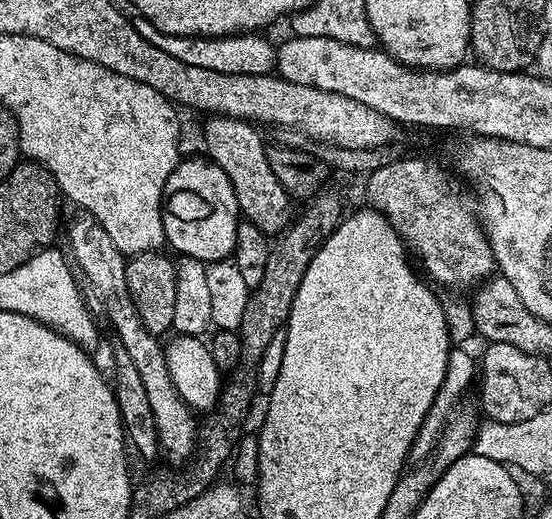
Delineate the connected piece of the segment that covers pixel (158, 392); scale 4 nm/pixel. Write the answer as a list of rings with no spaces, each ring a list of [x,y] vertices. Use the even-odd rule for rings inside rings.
[[[130,290],[126,291],[123,296],[117,297],[117,301],[113,301],[113,305],[109,305],[109,301],[107,301],[102,305],[102,308],[120,339],[118,341],[120,348],[127,351],[135,369],[139,371],[143,387],[146,388],[147,399],[150,400],[160,448],[164,452],[166,450],[173,459],[186,460],[195,449],[197,425],[193,423],[192,410],[180,399],[172,383],[166,367],[164,348],[161,343],[158,343],[160,340],[154,334],[147,332],[145,327],[142,326],[141,316],[133,303]]]

